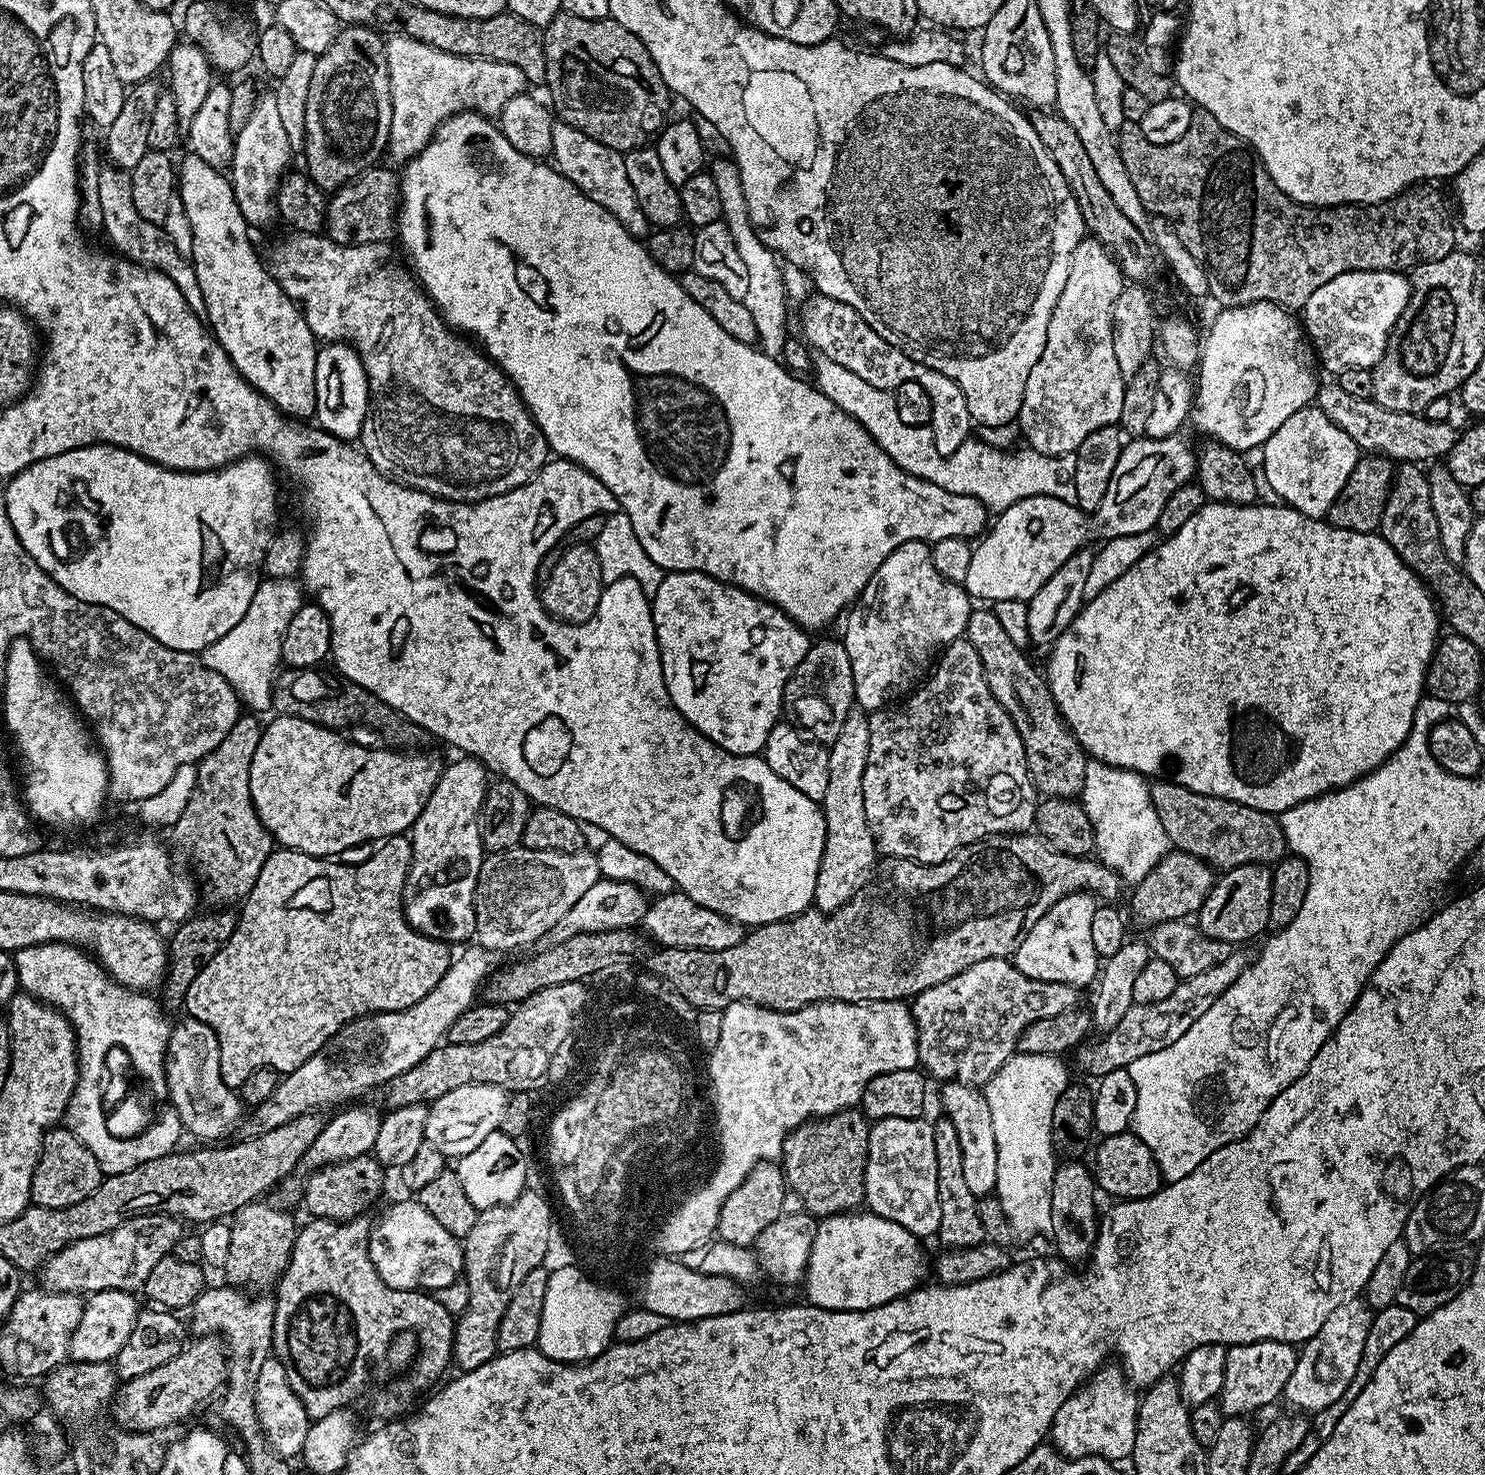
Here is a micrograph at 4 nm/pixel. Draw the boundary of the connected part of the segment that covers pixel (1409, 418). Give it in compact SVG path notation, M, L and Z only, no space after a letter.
M1332 382L1329 388L1324 386L1319 389L1318 407L1338 427L1346 430L1346 434L1350 434L1350 438L1354 438L1354 442L1365 453L1391 454L1400 462L1424 462L1420 460L1436 460L1439 456L1440 459L1447 457L1458 435L1457 429L1451 428L1451 423L1430 421L1424 414L1415 412L1386 410L1378 406L1371 398L1360 400L1356 396L1346 394L1346 390L1342 390L1336 382Z

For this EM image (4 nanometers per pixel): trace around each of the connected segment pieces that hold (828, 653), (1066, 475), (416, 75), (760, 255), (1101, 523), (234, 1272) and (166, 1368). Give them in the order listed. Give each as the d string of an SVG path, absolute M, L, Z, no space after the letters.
M839 639L809 643L802 662L798 662L784 687L785 713L792 714L791 719L801 729L807 730L817 744L830 746L838 734L842 734L842 726L854 711L855 704L854 674L850 666L850 654L846 654L843 643Z
M820 358L817 361L815 387L824 392L826 398L830 398L830 402L834 402L843 412L854 417L882 446L882 450L886 450L886 454L893 462L909 476L929 480L942 490L950 490L954 494L966 494L978 498L978 502L982 502L985 508L996 514L1004 512L1010 506L1014 506L1026 498L1035 496L1053 496L1059 500L1075 501L1074 466L1076 461L1071 455L1048 456L1045 452L1035 450L1008 452L1009 450L1004 448L993 448L979 438L969 438L958 446L958 450L954 450L954 454L943 456L938 454L938 450L934 446L934 434L931 427L910 426L906 422L902 422L902 418L898 418L898 410L894 406L894 395L889 389L875 388L870 386L870 382L862 382L862 378L858 378L858 374L846 370L846 366L838 366L833 360Z
M389 35L384 53L388 59L392 95L392 121L386 152L399 162L407 162L418 155L434 139L436 129L450 117L460 112L499 117L502 106L529 87L526 74L522 74L518 66L510 66L510 62L446 54L414 38Z
M716 158L711 161L711 164L710 171L718 194L722 198L722 210L724 211L722 219L728 225L734 244L738 246L738 254L741 255L746 270L750 270L750 286L743 301L750 310L750 314L754 314L757 335L760 335L762 340L768 340L774 337L788 320L788 308L784 302L786 285L782 279L782 264L776 253L771 252L760 241L752 226L752 219L746 206L746 194L742 190L742 174L738 170L736 161L731 158Z
M1143 436L1143 437L1135 437L1129 439L1122 450L1122 454L1119 455L1118 463L1114 466L1113 477L1110 478L1109 489L1106 490L1106 495L1102 498L1102 506L1098 509L1096 513L1091 515L1091 518L1087 522L1087 527L1085 529L1085 538L1088 539L1089 542L1094 542L1098 536L1101 536L1101 541L1108 541L1114 537L1120 536L1139 536L1145 535L1150 532L1150 528L1154 528L1160 519L1160 515L1164 510L1165 503L1168 501L1169 497L1172 496L1174 490L1179 488L1180 486L1189 483L1196 474L1197 471L1197 455L1195 451L1191 451L1189 446L1184 444L1182 441L1178 440L1174 436L1170 436L1168 438L1150 438L1151 436Z
M253 1202L244 1205L239 1212L235 1213L234 1219L230 1224L230 1250L227 1251L226 1262L222 1269L229 1285L241 1290L248 1288L260 1288L256 1290L268 1290L273 1287L288 1269L288 1259L292 1256L292 1247L296 1241L298 1224L292 1221L292 1216L288 1212L283 1212L280 1208L275 1208L272 1204L265 1202Z
M201 1335L190 1348L185 1347L170 1362L149 1370L133 1380L125 1380L117 1387L120 1401L117 1412L120 1420L135 1433L159 1433L159 1428L175 1422L179 1416L188 1416L207 1396L221 1391L226 1376L226 1352L215 1335Z

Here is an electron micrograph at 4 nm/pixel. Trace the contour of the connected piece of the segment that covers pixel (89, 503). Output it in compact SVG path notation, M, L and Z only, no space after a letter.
M97 442L91 448L75 448L66 454L35 460L9 479L12 481L2 488L2 494L6 498L6 510L14 526L14 534L22 542L30 558L34 558L34 562L38 562L41 570L54 582L58 582L62 590L82 602L106 606L122 614L122 618L134 622L134 626L146 630L158 642L174 650L200 654L205 648L218 642L218 638L222 638L226 630L238 626L242 614L246 614L246 609L254 599L254 590L258 590L260 585L266 548L263 543L260 545L260 528L256 525L256 520L268 520L276 512L276 484L272 481L271 471L273 469L265 459L253 454L238 459L219 471L174 472L144 459L138 452Z

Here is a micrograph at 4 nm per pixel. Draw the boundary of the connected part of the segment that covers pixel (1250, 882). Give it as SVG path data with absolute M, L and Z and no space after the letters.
M1247 864L1237 868L1227 869L1224 876L1213 883L1206 902L1202 902L1198 913L1198 927L1210 938L1218 938L1222 942L1233 946L1240 946L1243 940L1252 940L1263 928L1266 928L1266 917L1268 914L1268 899L1272 889L1272 868L1262 864Z

